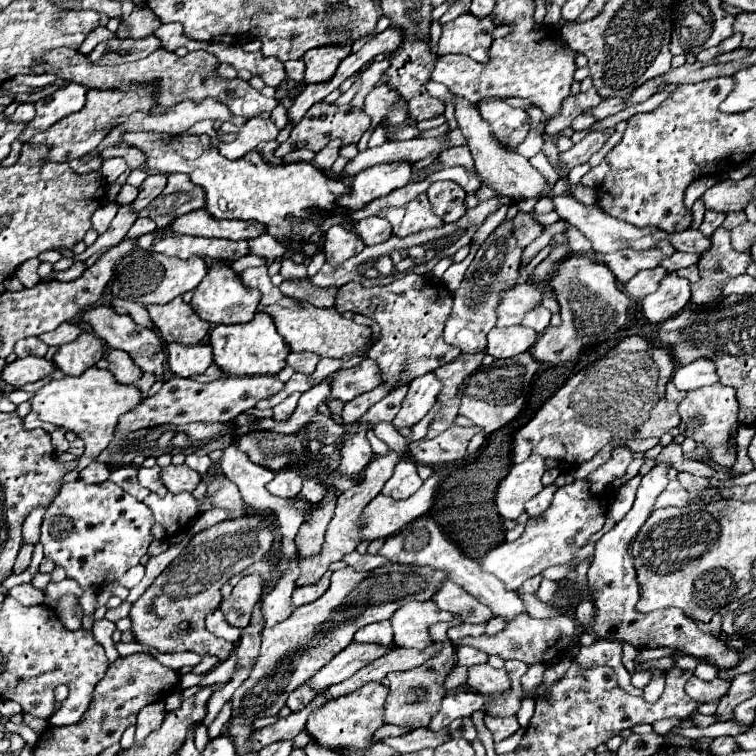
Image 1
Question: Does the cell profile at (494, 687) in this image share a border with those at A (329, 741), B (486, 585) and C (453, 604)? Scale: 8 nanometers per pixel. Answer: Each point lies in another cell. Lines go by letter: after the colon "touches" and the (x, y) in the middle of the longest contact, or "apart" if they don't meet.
A: apart
B: apart
C: apart

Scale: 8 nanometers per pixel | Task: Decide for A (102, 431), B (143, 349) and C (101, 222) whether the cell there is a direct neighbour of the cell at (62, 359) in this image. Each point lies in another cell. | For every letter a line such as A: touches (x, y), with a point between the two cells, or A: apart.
A: touches (78, 375)
B: touches (98, 337)
C: apart

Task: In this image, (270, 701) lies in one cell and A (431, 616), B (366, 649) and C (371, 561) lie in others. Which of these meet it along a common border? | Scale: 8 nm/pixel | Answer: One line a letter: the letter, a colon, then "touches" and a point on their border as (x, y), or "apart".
A: touches (408, 602)
B: touches (330, 661)
C: touches (367, 570)

